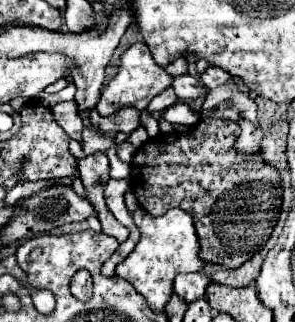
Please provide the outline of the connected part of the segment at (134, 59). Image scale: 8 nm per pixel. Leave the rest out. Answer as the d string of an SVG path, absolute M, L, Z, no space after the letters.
M141 41L127 47L119 59L121 59L119 73L101 89L101 97L99 97L99 103L95 107L101 115L111 115L123 107L135 107L135 109L143 111L155 95L163 93L173 83L173 77L161 65L157 65L153 61L151 53L147 53L147 45Z

